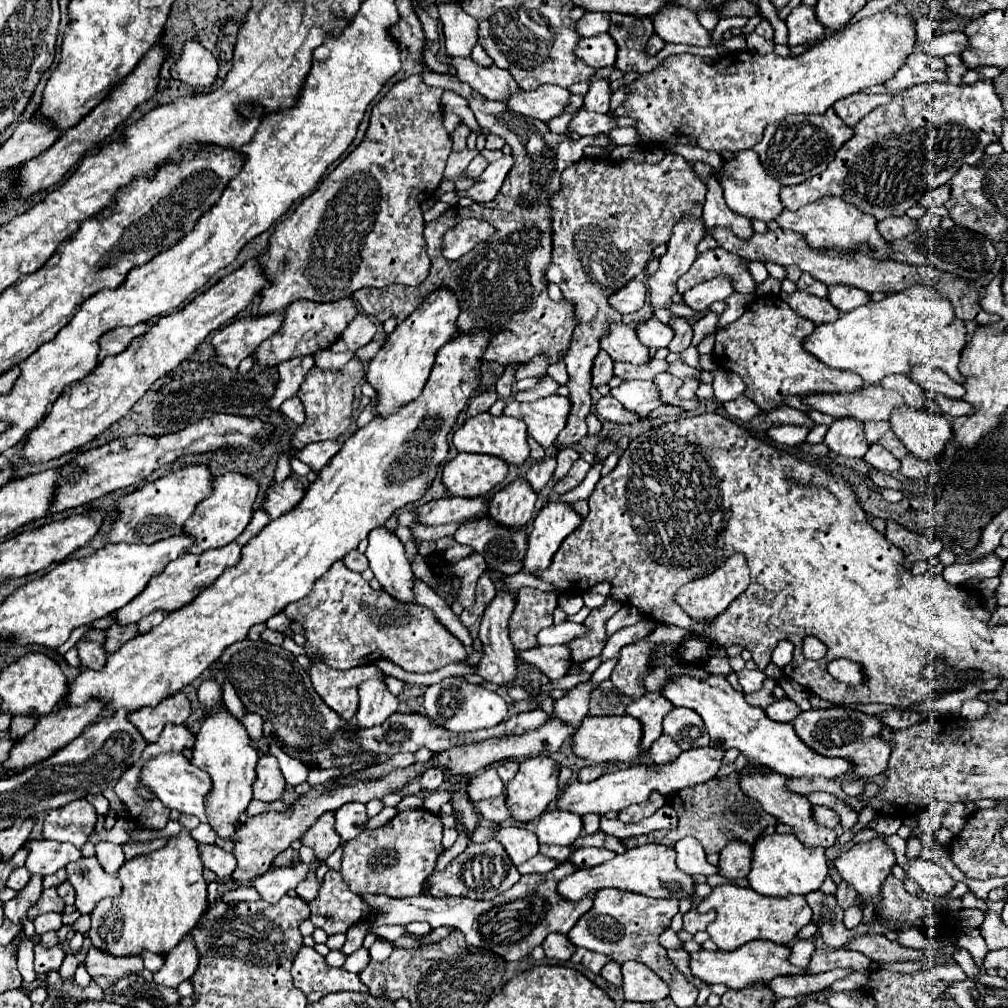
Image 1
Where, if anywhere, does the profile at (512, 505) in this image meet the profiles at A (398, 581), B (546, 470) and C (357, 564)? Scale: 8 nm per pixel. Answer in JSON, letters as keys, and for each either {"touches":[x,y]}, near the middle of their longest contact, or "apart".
{"A":"apart","B":{"touches":[530,486]},"C":"apart"}

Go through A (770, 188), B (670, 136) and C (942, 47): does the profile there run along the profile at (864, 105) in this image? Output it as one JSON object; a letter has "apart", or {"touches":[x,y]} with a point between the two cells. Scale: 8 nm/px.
{"A":"apart","B":{"touches":[846,97]},"C":"apart"}

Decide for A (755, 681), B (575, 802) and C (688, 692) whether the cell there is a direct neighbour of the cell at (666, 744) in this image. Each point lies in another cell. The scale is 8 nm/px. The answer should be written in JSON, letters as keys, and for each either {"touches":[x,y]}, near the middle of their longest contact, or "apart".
{"A":"apart","B":{"touches":[668,761]},"C":"apart"}

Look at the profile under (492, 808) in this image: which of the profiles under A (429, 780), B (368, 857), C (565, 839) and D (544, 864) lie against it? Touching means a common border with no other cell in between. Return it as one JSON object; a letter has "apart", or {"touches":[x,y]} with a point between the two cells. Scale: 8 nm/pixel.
{"A":"apart","B":"apart","C":"apart","D":"apart"}

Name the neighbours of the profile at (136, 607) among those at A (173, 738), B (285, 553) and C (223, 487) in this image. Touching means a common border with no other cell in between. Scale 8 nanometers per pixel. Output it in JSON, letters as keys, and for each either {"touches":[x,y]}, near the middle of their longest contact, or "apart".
{"A":"apart","B":{"touches":[222,572]},"C":{"touches":[223,545]}}

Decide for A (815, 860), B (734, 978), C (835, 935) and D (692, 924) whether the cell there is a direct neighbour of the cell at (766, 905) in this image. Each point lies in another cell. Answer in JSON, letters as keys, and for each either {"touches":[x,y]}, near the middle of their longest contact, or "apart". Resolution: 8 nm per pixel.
{"A":{"touches":[773,895]},"B":{"touches":[754,939]},"C":{"touches":[809,906]},"D":{"touches":[714,918]}}

